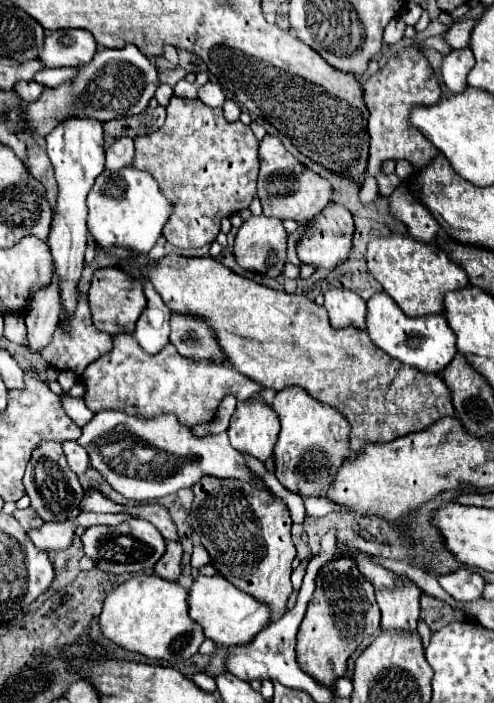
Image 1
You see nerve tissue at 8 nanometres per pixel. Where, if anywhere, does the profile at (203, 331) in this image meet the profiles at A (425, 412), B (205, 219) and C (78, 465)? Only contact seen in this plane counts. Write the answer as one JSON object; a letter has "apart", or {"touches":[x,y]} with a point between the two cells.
{"A":{"touches":[210,325]},"B":"apart","C":"apart"}

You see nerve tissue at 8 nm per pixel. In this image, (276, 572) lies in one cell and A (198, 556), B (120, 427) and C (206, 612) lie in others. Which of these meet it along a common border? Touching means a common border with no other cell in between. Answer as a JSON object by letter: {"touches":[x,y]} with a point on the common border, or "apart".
{"A":{"touches":[206,549]},"B":{"touches":[238,480]},"C":{"touches":[247,594]}}

